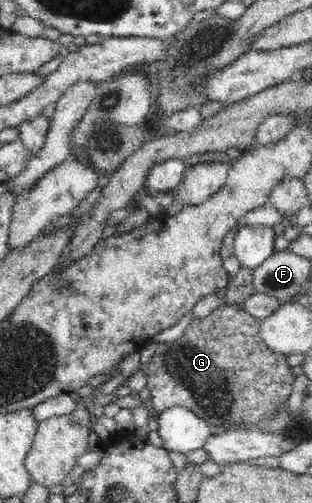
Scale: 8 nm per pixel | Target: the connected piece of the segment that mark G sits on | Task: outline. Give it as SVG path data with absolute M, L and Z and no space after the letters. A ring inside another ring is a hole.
M223 303L208 316L193 318L184 335L177 340L161 343L144 368L151 399L148 404L160 412L173 406L183 406L202 418L210 426L220 429L226 425L240 426L240 422L258 422L264 416L276 416L278 409L288 400L296 376L286 362L288 355L274 352L263 343L259 335L261 320L244 309L244 303Z

